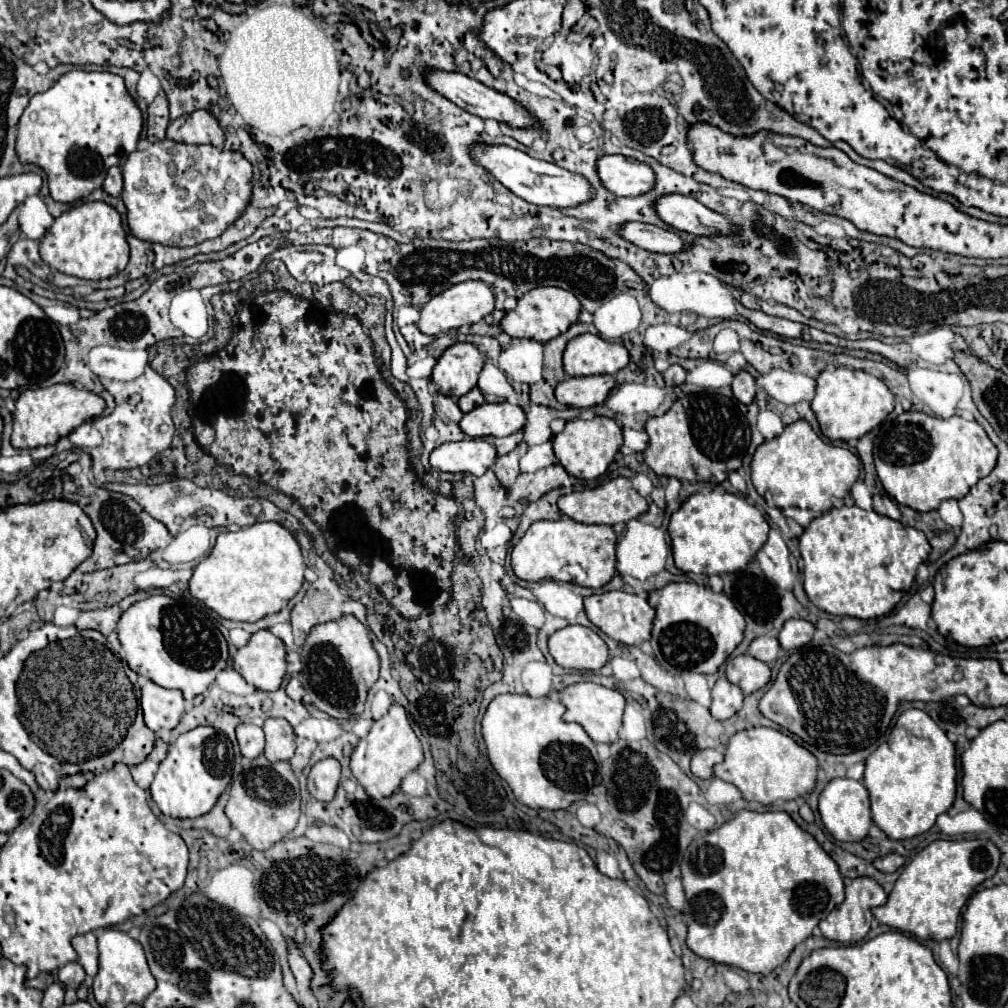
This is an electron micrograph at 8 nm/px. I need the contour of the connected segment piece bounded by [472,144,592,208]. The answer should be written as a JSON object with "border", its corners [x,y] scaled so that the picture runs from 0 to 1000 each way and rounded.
{"border":[[[474,143],[468,147],[468,157],[488,171],[488,175],[498,181],[506,190],[516,194],[522,200],[532,204],[546,204],[546,206],[567,206],[587,198],[587,185],[585,181],[575,175],[567,173],[560,167],[552,167],[552,163],[544,163],[540,159],[532,159],[516,149],[504,145],[482,145]]]}

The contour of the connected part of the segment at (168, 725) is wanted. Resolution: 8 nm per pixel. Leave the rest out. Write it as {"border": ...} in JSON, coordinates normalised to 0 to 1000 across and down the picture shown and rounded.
{"border":[[[151,675],[141,677],[143,716],[149,724],[171,724],[183,708],[183,692],[179,685],[165,685]]]}

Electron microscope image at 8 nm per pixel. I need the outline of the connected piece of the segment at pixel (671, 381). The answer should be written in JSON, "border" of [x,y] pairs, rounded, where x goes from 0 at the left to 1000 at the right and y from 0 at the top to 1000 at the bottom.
{"border":[[[667,361],[661,369],[659,369],[659,379],[663,385],[669,385],[669,383],[675,383],[677,379],[681,377],[681,367],[673,361]]]}

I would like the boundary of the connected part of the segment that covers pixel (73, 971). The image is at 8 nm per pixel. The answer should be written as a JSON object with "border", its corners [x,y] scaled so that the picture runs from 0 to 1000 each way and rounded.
{"border":[[[69,954],[69,956],[65,956],[63,960],[58,962],[58,970],[63,978],[77,982],[85,974],[85,964],[77,954]]]}

